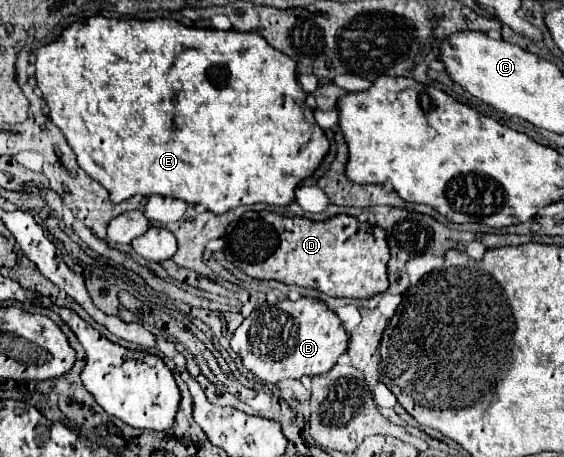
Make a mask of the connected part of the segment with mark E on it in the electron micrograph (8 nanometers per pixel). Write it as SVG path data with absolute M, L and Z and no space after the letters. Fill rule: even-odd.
M91 16L85 22L75 22L63 30L63 34L35 50L31 50L35 62L35 80L43 92L43 100L49 110L51 122L61 128L67 144L73 148L79 166L97 180L107 192L111 202L123 202L135 194L141 196L169 196L185 200L187 204L203 204L215 214L223 214L241 204L265 202L273 206L285 206L293 202L293 192L299 182L315 172L323 156L329 150L329 140L313 118L313 110L305 104L307 94L299 88L295 78L295 62L275 50L257 32L215 30L215 28L189 28L169 18L137 20L137 18L105 18Z

